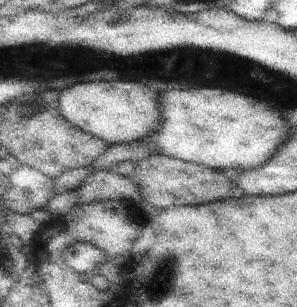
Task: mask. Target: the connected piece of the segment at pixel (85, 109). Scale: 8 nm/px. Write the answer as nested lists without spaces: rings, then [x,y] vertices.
[[[132,80],[75,83],[61,91],[58,110],[72,126],[102,138],[109,146],[139,142],[160,128],[160,92]]]

